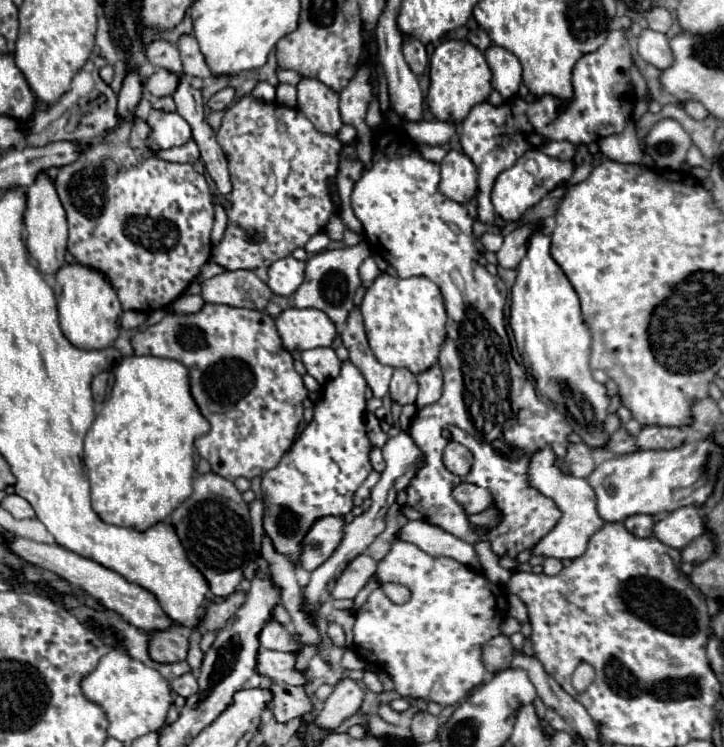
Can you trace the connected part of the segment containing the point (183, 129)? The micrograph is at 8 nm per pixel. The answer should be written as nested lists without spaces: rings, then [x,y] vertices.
[[[151,111],[147,117],[151,125],[149,143],[159,149],[173,149],[181,147],[191,139],[191,125],[179,113],[165,113],[165,111]]]

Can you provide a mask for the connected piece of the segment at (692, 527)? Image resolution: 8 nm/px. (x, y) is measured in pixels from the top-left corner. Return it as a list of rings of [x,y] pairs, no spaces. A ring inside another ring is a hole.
[[[681,507],[667,517],[659,519],[653,527],[655,539],[661,543],[675,547],[675,549],[685,549],[693,539],[703,535],[707,531],[705,519],[699,515],[699,507]]]

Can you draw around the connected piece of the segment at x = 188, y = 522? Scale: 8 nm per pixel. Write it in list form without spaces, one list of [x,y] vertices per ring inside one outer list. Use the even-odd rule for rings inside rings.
[[[215,473],[199,475],[193,481],[191,497],[169,515],[169,523],[175,527],[191,563],[205,575],[211,593],[219,597],[231,595],[253,557],[249,505],[241,499],[235,485]]]

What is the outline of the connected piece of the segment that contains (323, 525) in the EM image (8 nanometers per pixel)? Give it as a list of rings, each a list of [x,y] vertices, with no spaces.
[[[323,517],[303,539],[303,555],[299,559],[305,571],[315,571],[337,549],[343,537],[345,521],[341,517]]]

